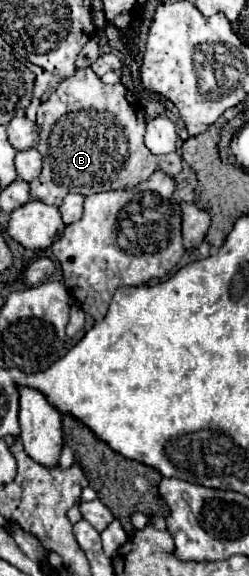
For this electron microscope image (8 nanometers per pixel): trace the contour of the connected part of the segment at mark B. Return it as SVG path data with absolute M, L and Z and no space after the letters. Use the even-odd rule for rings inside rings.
M91 67L77 69L73 77L63 79L55 93L41 103L37 111L37 125L41 127L37 149L43 155L43 171L33 179L31 199L59 207L67 193L93 195L111 189L133 189L145 181L153 171L161 169L171 175L181 171L181 155L153 155L145 143L145 111L133 95L119 83L103 83ZM123 135L127 151L123 155Z

